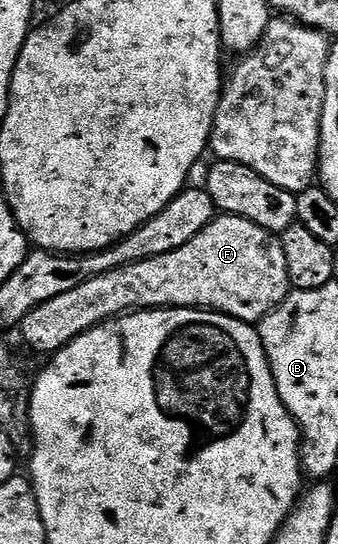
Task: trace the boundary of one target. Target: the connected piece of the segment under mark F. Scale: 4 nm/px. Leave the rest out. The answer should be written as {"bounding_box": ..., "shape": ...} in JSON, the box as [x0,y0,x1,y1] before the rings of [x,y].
{"bounding_box":[19,214,290,356],"shape":[[[221,214],[214,217],[213,222],[207,224],[203,232],[199,232],[199,236],[187,240],[183,248],[175,248],[175,252],[163,252],[163,256],[151,256],[147,260],[103,272],[103,276],[95,276],[79,284],[79,288],[71,288],[71,292],[63,292],[47,300],[47,304],[39,304],[35,312],[27,312],[19,327],[19,333],[35,353],[52,356],[67,344],[71,344],[71,340],[75,340],[83,332],[109,321],[110,318],[120,318],[122,314],[133,311],[196,308],[215,310],[218,314],[238,318],[241,322],[257,324],[276,306],[283,304],[290,293],[287,256],[283,256],[280,237],[272,234],[270,230],[259,228],[259,224],[251,224],[251,220],[243,220],[234,214]]]}

